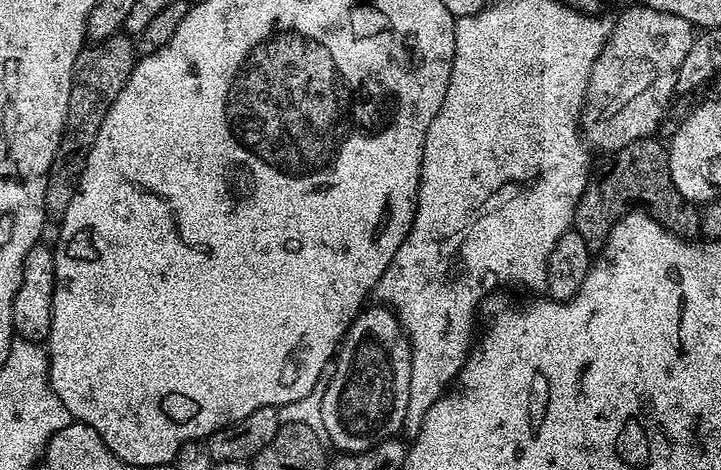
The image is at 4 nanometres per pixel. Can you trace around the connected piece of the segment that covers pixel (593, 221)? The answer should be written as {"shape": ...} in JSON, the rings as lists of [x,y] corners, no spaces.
{"shape":[[[659,139],[635,140],[630,142],[630,146],[611,153],[605,160],[608,161],[597,172],[595,169],[589,175],[588,185],[578,202],[576,213],[572,219],[572,228],[578,234],[582,234],[589,249],[599,250],[603,248],[610,230],[620,221],[620,217],[627,212],[637,210],[648,213],[653,220],[659,220],[667,232],[672,232],[675,236],[683,236],[685,240],[694,240],[701,235],[700,213],[697,205],[688,203],[682,198],[682,194],[678,194],[678,186],[674,186],[674,178],[670,178],[670,158],[667,147]]]}

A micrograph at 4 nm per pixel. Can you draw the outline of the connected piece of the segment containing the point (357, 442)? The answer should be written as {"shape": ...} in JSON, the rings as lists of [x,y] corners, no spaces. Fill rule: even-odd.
{"shape":[[[375,307],[361,310],[346,330],[334,357],[333,377],[322,398],[328,444],[340,452],[364,452],[395,437],[407,412],[412,345],[391,307]]]}

